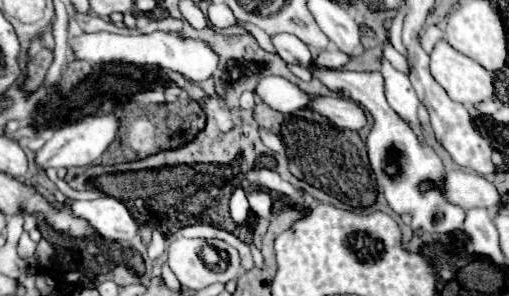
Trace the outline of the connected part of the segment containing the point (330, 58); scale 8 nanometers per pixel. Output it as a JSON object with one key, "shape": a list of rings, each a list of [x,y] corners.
{"shape":[[[337,48],[337,52],[323,50],[315,60],[317,60],[319,66],[325,66],[325,68],[343,68],[343,66],[351,60],[351,56],[345,54],[345,52],[341,52],[341,50]]]}

